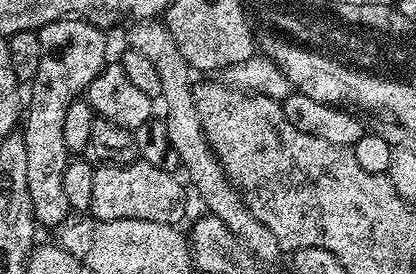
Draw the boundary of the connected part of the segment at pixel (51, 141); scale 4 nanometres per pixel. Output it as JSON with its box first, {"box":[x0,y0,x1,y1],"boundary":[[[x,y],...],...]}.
{"box":[22,20,108,226],"boundary":[[[59,20],[50,22],[50,26],[40,29],[41,62],[37,73],[30,81],[32,93],[26,96],[26,111],[22,116],[22,131],[26,142],[26,186],[30,190],[30,202],[36,215],[37,225],[56,224],[60,226],[69,219],[70,209],[66,202],[66,193],[62,190],[62,174],[66,170],[70,153],[64,141],[62,126],[66,122],[66,110],[76,100],[87,93],[90,82],[98,78],[104,70],[108,56],[108,44],[104,41],[105,29],[94,26],[85,20]]]}

